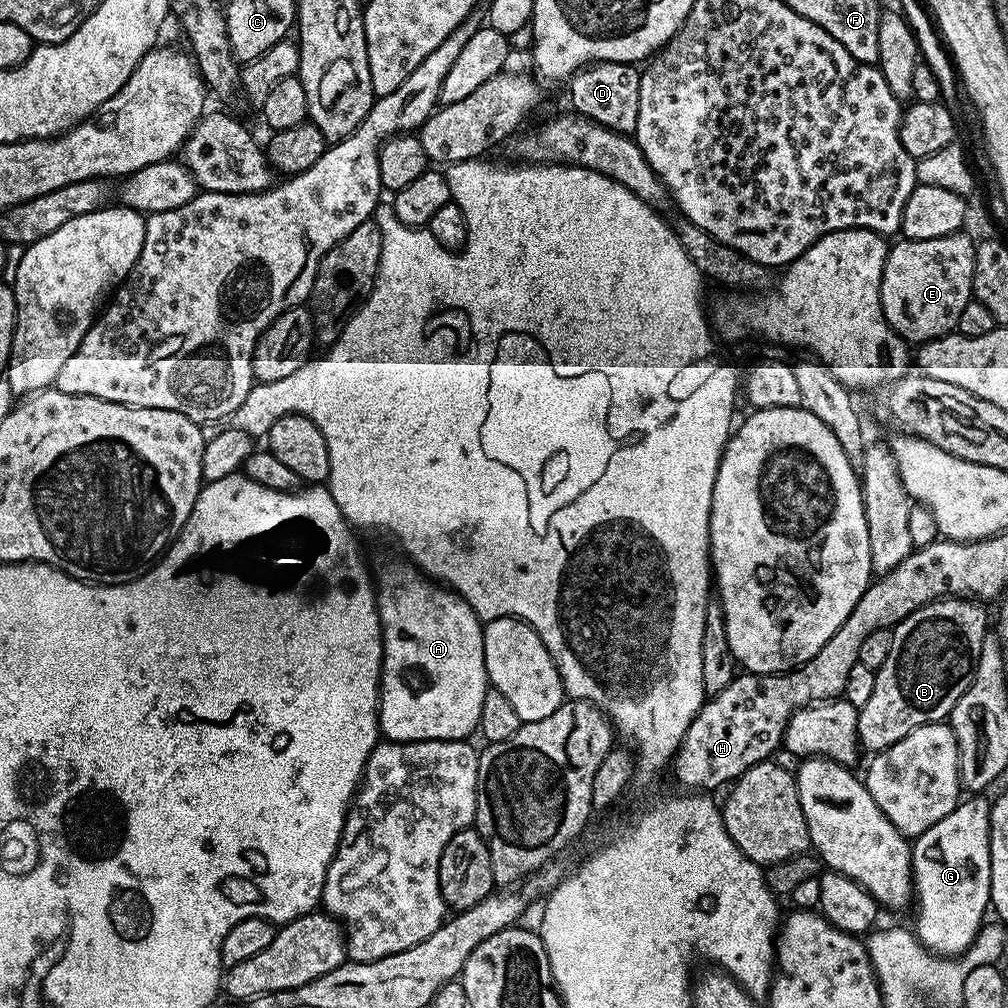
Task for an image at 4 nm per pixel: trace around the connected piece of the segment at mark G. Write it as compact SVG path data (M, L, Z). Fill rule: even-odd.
M972 794L912 844L914 896L920 900L914 931L929 952L956 954L976 940L990 908L989 797Z

